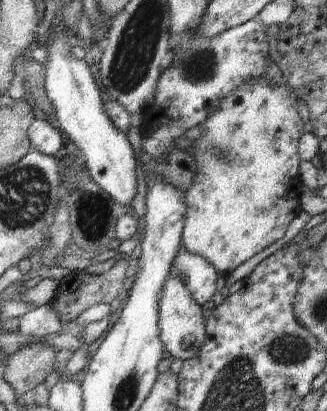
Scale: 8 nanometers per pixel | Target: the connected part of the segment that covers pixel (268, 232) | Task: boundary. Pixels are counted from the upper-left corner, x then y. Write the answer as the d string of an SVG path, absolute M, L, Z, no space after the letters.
M254 77L254 79L248 79L244 81L242 85L238 85L234 91L230 91L224 99L220 99L220 105L218 109L208 115L208 119L203 123L200 123L201 135L198 139L194 140L195 146L189 149L194 163L196 163L196 177L194 177L194 183L192 187L188 187L188 191L184 195L184 205L186 205L186 215L184 215L184 228L182 233L182 247L194 253L194 255L202 255L216 272L225 274L226 276L231 274L234 269L246 263L248 259L252 259L254 255L260 253L263 249L272 246L278 240L282 240L290 223L301 214L301 185L302 182L299 178L299 166L300 159L298 154L298 143L300 137L303 137L304 133L304 121L302 121L299 115L298 106L300 99L300 93L298 89L292 87L290 83L280 83L280 85L272 85L266 77Z

